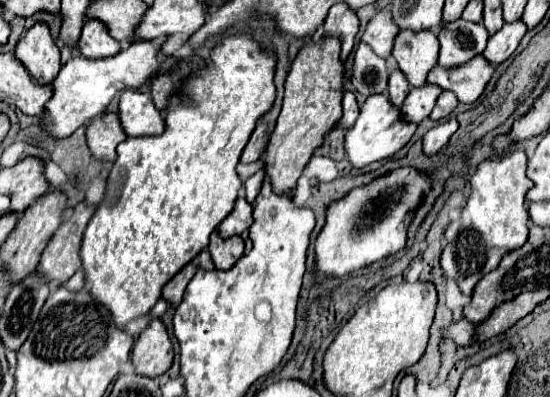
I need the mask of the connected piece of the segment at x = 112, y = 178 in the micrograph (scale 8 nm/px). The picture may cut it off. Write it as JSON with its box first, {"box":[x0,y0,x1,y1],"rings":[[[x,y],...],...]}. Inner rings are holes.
{"box":[81,33,275,327],"rings":[[[247,33],[225,37],[211,49],[211,65],[183,79],[183,87],[169,99],[163,115],[165,131],[153,137],[127,137],[117,147],[117,161],[109,173],[105,197],[97,205],[81,243],[85,287],[95,301],[109,307],[117,327],[149,313],[161,297],[163,285],[209,245],[211,233],[233,211],[241,189],[235,171],[241,151],[259,117],[275,101],[275,63],[275,53],[261,47]]]}

